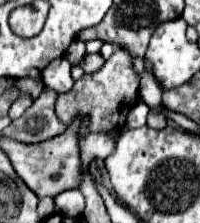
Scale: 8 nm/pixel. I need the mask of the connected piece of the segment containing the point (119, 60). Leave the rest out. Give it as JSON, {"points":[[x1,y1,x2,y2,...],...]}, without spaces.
{"points":[[117,48,113,56,105,60,101,70,93,74,83,74,75,82,71,92,57,96,55,112,65,126,73,124,77,118,89,118,87,122,89,132,111,132,113,138,117,140,117,136,125,130,127,114,137,104,137,100,139,100,139,76,133,70,131,56,125,50]]}

